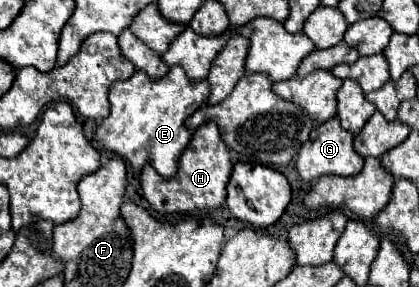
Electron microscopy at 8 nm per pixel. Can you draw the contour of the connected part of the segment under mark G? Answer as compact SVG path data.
M331 118L323 124L319 124L317 128L313 128L307 144L303 144L303 148L297 154L297 170L299 170L301 180L305 180L305 182L311 182L325 174L349 178L349 176L359 174L361 168L363 168L363 158L359 154L355 154L355 150L353 150L353 134L343 130L337 118Z

